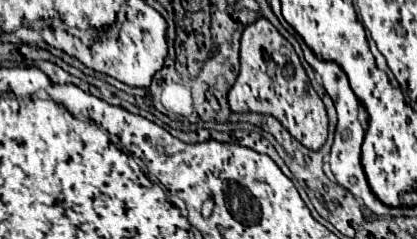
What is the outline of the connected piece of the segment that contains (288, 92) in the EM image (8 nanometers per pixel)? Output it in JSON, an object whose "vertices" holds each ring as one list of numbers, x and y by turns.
{"vertices":[[265,18,247,26,241,36,241,70,227,100,231,112,235,114,271,114,295,140,313,152,327,140,327,112,321,98,313,90,293,46]]}

